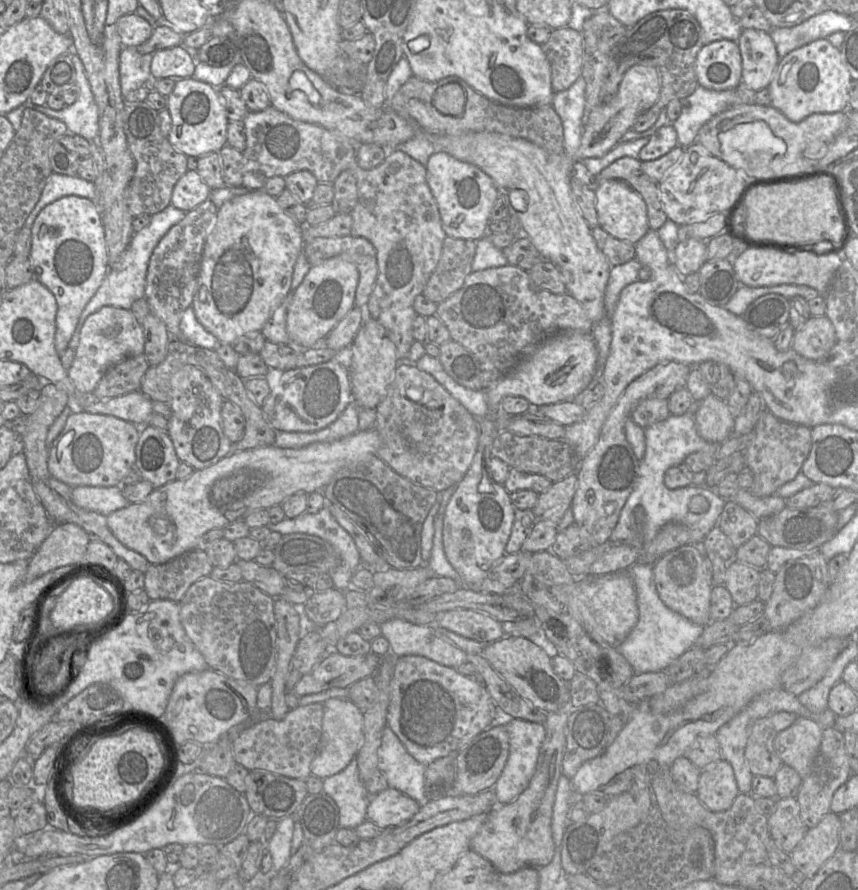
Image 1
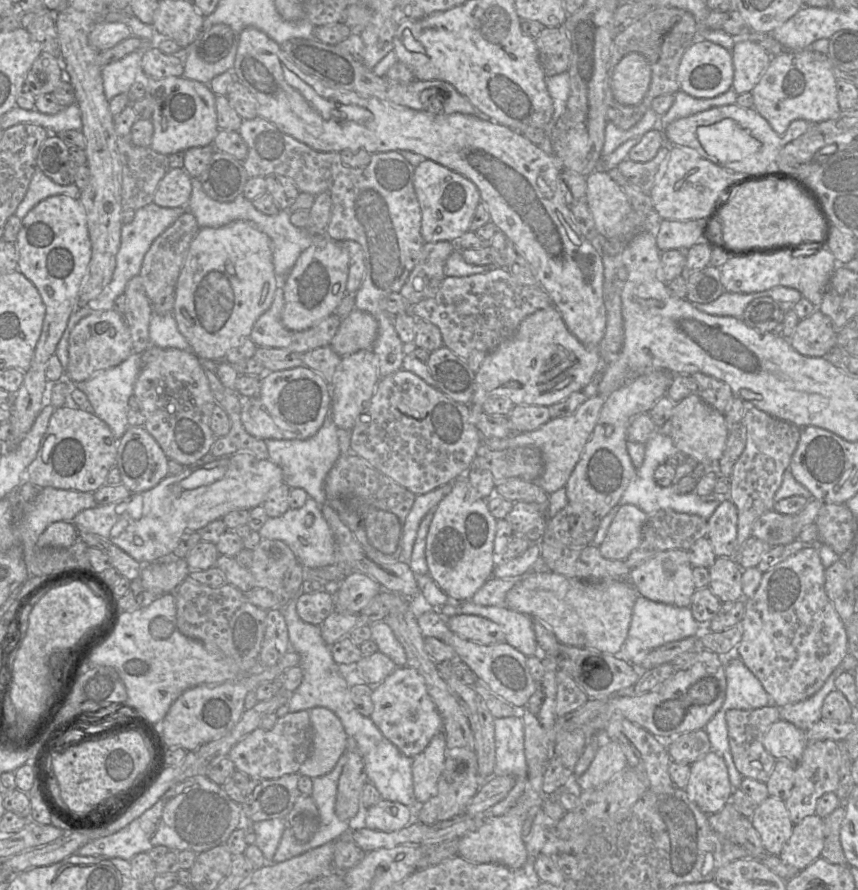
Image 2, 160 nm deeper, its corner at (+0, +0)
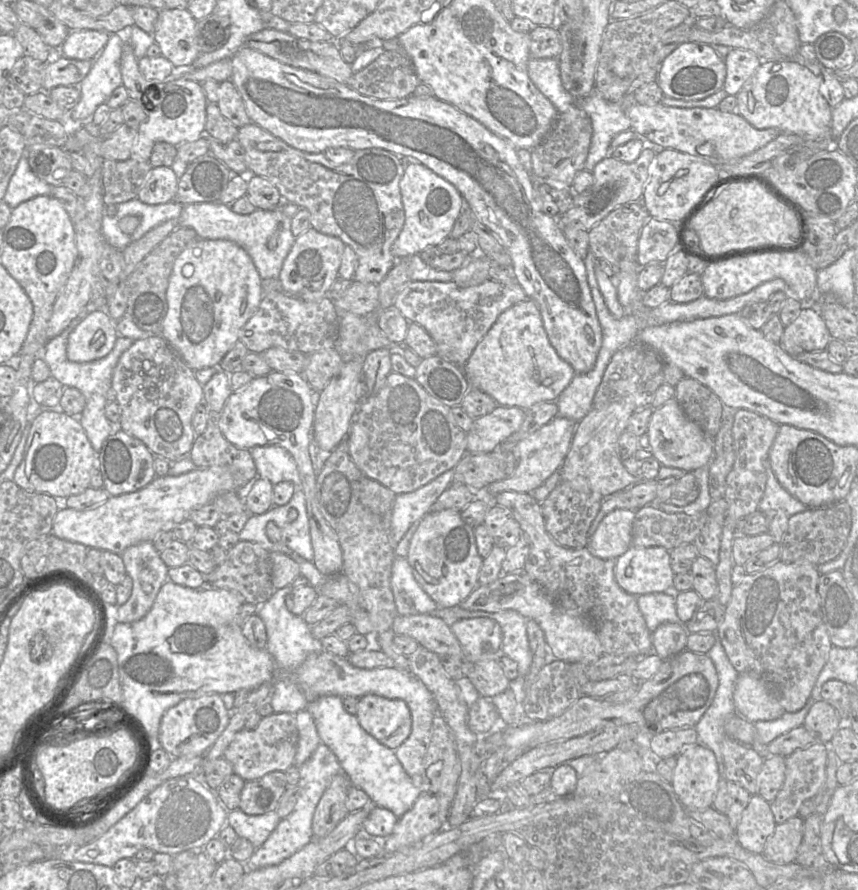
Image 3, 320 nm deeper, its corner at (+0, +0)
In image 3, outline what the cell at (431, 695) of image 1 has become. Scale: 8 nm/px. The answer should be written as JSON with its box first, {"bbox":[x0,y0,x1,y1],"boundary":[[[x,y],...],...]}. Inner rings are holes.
{"bbox":[356,695,411,750],"boundary":[[[365,695],[359,699],[356,717],[365,732],[392,750],[398,748],[411,733],[411,713],[400,699]]]}

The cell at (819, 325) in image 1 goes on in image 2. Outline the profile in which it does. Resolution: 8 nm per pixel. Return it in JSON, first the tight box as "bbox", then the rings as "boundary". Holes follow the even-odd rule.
{"bbox":[789,309,836,357],"boundary":[[[816,309],[811,315],[800,319],[789,338],[791,346],[801,355],[823,357],[836,345],[836,328],[831,319]]]}

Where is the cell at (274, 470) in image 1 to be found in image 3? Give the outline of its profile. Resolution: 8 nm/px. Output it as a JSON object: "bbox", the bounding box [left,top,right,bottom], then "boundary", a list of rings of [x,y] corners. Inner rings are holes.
{"bbox":[52,466,237,555],"boundary":[[[213,466],[198,468],[178,476],[156,477],[146,487],[119,496],[111,496],[106,502],[95,508],[75,510],[62,506],[57,512],[52,527],[52,534],[60,539],[80,543],[88,548],[109,551],[121,555],[127,548],[140,542],[152,542],[162,533],[171,531],[175,526],[188,519],[190,513],[212,502],[222,492],[237,492],[234,475],[226,467]]]}

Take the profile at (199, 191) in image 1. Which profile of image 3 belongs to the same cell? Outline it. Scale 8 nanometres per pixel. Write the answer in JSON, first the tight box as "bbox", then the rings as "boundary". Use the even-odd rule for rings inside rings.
{"bbox":[137,167,178,205],"boundary":[[[153,167],[147,174],[137,199],[152,205],[171,202],[177,193],[178,180],[171,167]]]}

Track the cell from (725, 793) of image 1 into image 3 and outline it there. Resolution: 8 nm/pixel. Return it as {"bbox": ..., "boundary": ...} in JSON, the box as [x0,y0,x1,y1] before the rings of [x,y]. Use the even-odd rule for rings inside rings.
{"bbox":[671,742,721,810],"boundary":[[[699,742],[683,749],[676,760],[671,785],[683,806],[687,810],[712,807],[721,778],[713,751]]]}

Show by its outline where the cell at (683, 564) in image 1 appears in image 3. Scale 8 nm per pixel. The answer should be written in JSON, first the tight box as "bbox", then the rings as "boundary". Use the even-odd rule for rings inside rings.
{"bbox":[614,545,675,596],"boundary":[[[631,545],[624,554],[616,558],[614,567],[614,576],[618,585],[627,593],[635,596],[648,593],[673,592],[674,575],[675,574],[671,569],[669,551],[659,546],[636,547],[634,545]]]}

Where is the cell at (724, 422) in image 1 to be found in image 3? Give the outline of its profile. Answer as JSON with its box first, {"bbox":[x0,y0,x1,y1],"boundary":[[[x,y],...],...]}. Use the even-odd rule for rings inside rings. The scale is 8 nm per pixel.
{"bbox":[646,398,713,472],"boundary":[[[674,398],[654,409],[646,435],[650,454],[662,466],[693,472],[703,466],[708,466],[713,460],[713,438],[708,437],[700,426],[685,415]]]}

